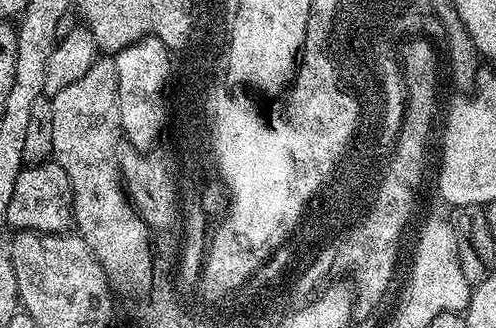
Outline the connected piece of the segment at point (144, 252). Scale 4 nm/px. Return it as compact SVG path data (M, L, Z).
M98 58L91 66L91 70L87 70L87 74L83 74L83 78L79 78L76 82L71 82L71 86L66 86L64 90L59 90L59 94L51 97L48 109L51 114L52 159L59 166L63 166L63 170L67 170L67 178L71 182L71 190L73 191L73 222L76 235L83 237L91 250L91 254L99 257L101 269L104 270L105 277L108 280L119 278L123 285L139 285L151 282L152 272L155 269L155 259L153 260L153 248L149 245L149 240L151 240L150 228L145 224L144 218L137 212L137 209L134 208L129 193L126 192L126 185L123 183L122 177L123 156L117 153L117 147L123 144L123 135L121 133L121 119L119 118L119 70L115 70L115 59Z

